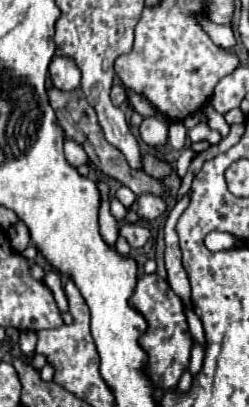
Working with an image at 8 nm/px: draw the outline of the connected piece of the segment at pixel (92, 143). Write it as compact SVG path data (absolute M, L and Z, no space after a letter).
M50 88L48 90L48 96L50 96L50 104L54 106L54 112L56 112L56 118L60 122L60 126L64 128L64 134L66 138L72 138L76 142L82 142L86 154L88 154L88 160L104 174L104 176L110 176L110 178L116 178L120 180L124 186L128 186L134 194L146 194L146 192L152 192L152 194L160 194L160 196L166 196L166 188L162 182L158 180L152 180L146 172L142 170L134 170L128 166L124 154L112 146L104 134L102 134L102 128L98 126L98 118L96 118L96 112L94 108L86 102L84 94L80 88L76 90L70 90L70 92L64 92L64 90L58 90L58 88Z

